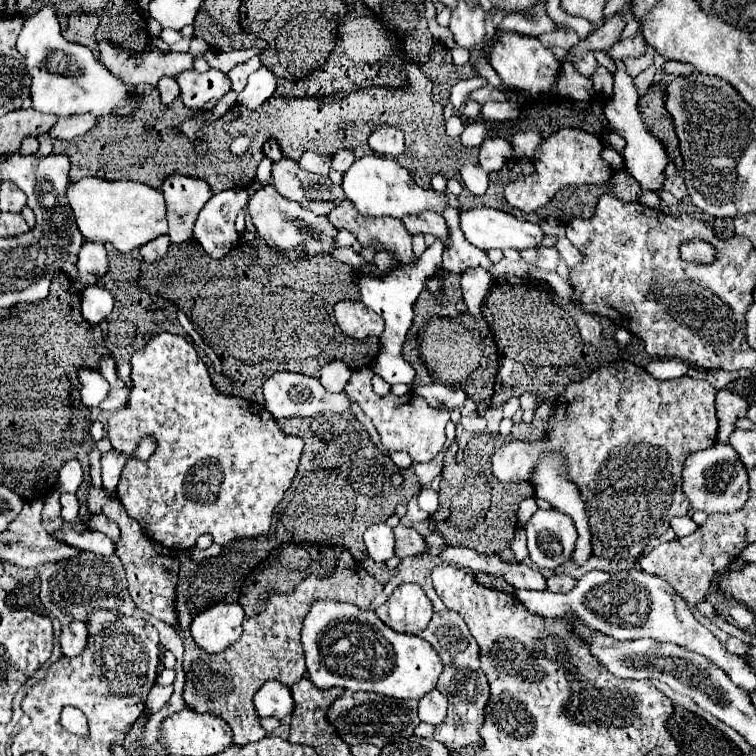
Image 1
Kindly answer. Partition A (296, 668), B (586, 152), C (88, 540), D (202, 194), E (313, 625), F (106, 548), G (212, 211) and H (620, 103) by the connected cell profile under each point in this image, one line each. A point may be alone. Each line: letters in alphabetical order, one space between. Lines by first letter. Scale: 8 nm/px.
A
B
C F
D
E
G
H

